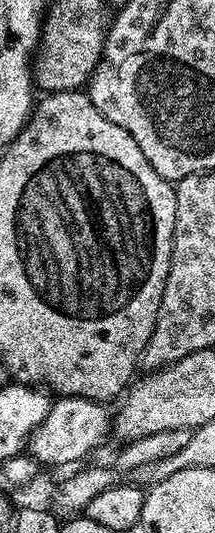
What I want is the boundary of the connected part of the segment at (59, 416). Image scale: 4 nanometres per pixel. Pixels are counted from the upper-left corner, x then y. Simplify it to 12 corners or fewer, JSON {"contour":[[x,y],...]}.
{"contour":[[53,402],[28,438],[37,464],[79,464],[114,419],[103,402]]}

